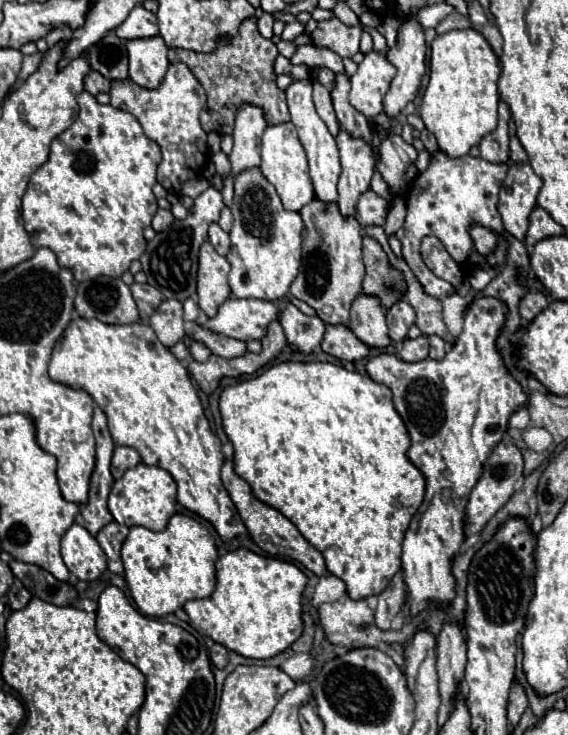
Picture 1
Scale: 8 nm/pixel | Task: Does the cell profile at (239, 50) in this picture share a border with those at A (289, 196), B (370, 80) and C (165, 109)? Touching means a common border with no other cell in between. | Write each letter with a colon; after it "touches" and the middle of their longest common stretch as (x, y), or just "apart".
A: touches (278, 123)
B: apart
C: touches (202, 88)

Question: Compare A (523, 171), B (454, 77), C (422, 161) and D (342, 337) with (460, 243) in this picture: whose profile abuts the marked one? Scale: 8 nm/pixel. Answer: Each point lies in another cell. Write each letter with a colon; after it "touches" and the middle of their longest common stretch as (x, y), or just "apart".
A: touches (498, 198)
B: touches (451, 157)
C: touches (425, 168)
D: apart

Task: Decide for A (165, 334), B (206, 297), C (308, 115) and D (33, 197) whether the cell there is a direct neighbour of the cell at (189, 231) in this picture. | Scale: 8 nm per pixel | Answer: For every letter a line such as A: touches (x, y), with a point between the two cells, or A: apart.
A: touches (174, 298)
B: touches (197, 267)
C: apart
D: touches (144, 251)

